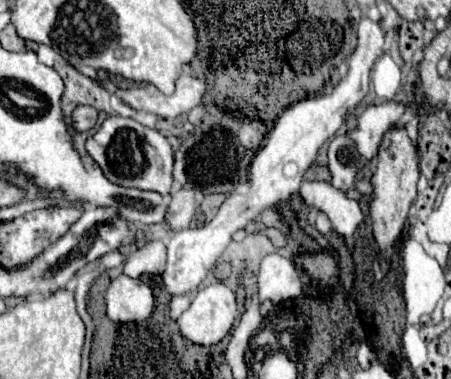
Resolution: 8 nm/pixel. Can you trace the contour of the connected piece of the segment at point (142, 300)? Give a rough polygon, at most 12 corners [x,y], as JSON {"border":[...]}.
{"border":[[116,276],[106,290],[114,322],[140,322],[154,310],[152,288]]}

